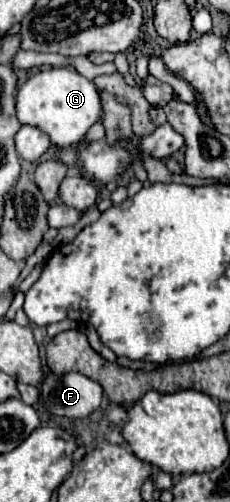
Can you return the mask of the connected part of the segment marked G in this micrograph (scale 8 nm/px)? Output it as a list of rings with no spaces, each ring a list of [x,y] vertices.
[[[46,68],[32,74],[16,94],[16,116],[20,124],[30,124],[46,132],[56,146],[76,144],[86,130],[100,120],[102,104],[94,84],[74,68]]]

